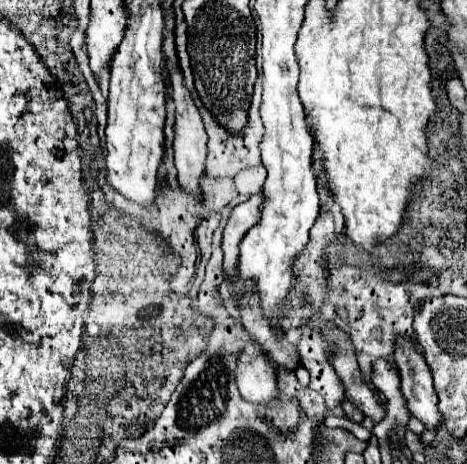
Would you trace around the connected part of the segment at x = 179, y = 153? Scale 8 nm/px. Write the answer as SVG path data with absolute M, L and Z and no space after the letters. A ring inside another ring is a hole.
M180 69L172 71L170 73L170 99L172 99L172 105L174 105L174 165L178 169L178 183L190 191L196 199L202 197L200 189L198 189L198 179L204 171L204 165L206 165L206 131L204 131L204 123L202 123L202 117L200 117L200 111L188 91L188 87L184 85L184 75Z

